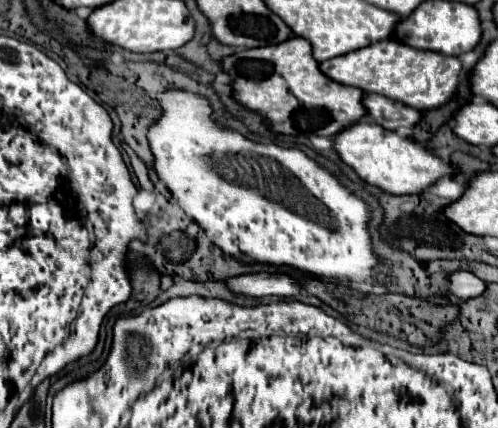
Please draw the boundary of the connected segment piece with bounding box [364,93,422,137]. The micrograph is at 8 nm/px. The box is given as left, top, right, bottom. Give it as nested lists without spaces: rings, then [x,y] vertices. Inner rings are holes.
[[[370,93],[364,97],[364,105],[372,119],[382,125],[384,129],[390,129],[401,136],[409,137],[414,125],[420,121],[422,113],[414,107],[406,107],[400,101]]]

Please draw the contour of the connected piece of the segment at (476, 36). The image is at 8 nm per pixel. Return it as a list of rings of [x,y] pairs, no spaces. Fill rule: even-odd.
[[[424,1],[408,19],[402,19],[394,31],[394,39],[416,47],[416,49],[430,49],[444,55],[462,55],[472,51],[482,37],[478,9],[468,3],[458,1]]]

